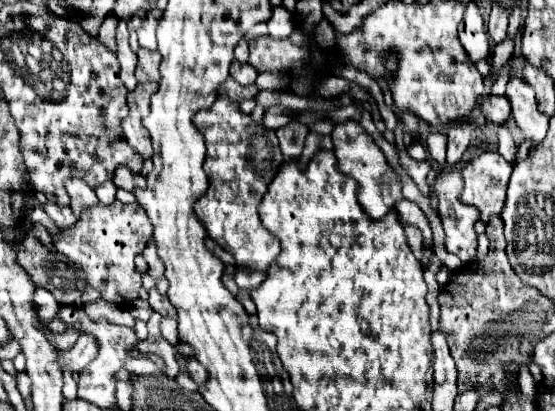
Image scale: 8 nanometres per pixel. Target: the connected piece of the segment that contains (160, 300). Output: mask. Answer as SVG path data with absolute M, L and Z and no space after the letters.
M156 288L149 290L148 302L151 308L159 312L163 317L177 318L175 307L169 303L167 296L161 295Z

